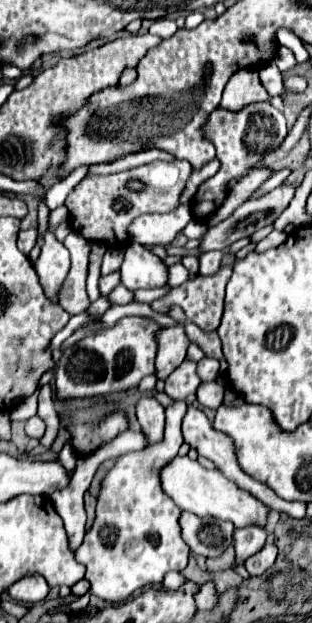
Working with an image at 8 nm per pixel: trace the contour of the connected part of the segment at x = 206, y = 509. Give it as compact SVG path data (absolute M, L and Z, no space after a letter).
M175 457L161 469L161 487L163 491L181 507L183 511L189 511L197 517L215 517L231 521L235 527L245 525L259 525L263 527L267 523L269 507L265 507L259 499L253 497L249 492L239 489L231 479L227 479L219 469L205 469L197 461L185 457Z

